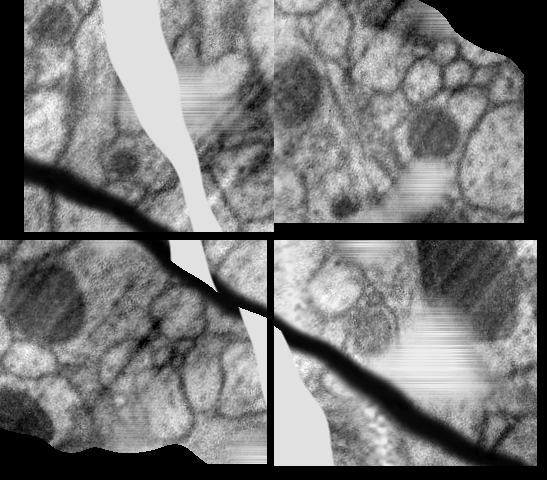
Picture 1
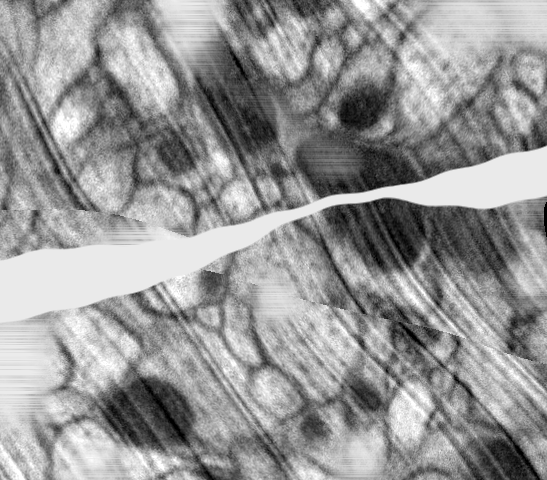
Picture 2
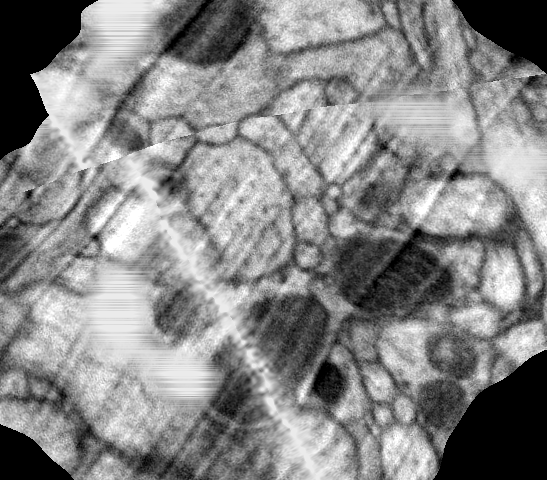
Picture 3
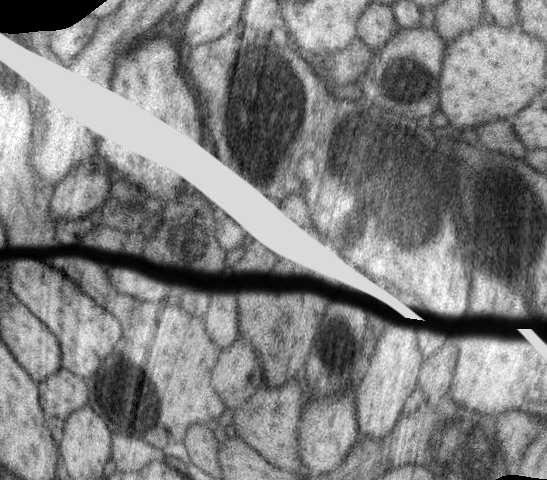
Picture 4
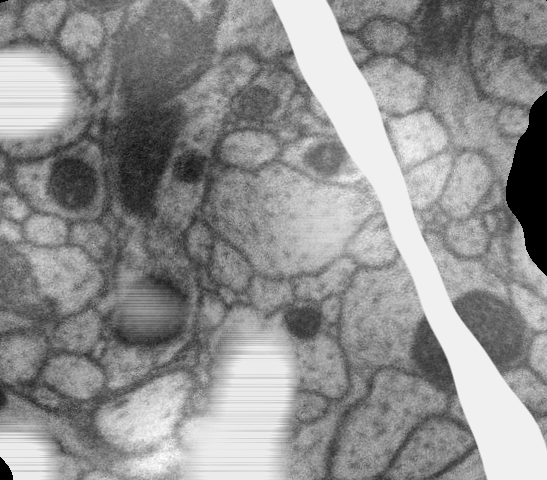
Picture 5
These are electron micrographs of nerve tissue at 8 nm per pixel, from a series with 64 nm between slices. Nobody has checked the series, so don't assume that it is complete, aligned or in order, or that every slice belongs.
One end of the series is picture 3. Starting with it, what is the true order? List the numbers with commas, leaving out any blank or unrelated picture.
3, 2, 4, 5, 1

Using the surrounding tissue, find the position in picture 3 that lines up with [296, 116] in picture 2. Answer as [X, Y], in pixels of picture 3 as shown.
[353, 327]

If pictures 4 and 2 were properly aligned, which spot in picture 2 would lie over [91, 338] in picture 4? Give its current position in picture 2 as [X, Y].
[109, 358]

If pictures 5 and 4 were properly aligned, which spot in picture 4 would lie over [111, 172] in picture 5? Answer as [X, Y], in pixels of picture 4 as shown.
[395, 117]

